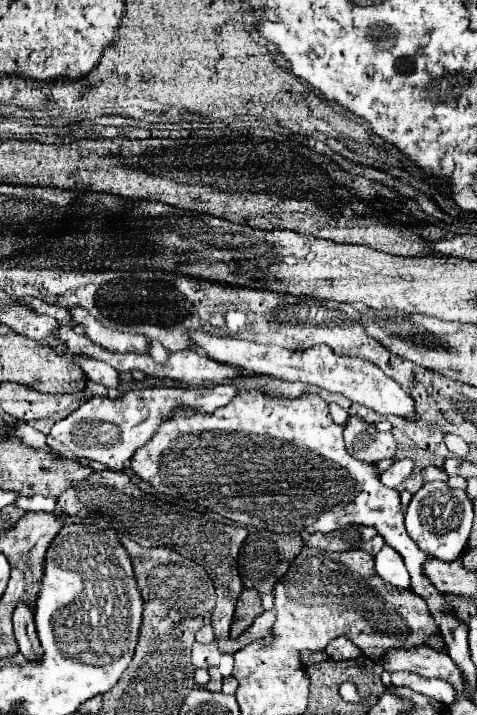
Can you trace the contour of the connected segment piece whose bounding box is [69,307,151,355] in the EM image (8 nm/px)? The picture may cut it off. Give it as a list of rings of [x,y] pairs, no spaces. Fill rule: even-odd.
[[[81,307],[69,309],[73,315],[73,321],[81,325],[87,333],[87,337],[105,347],[113,353],[137,353],[137,355],[149,355],[151,353],[151,341],[145,335],[129,335],[123,331],[109,331],[107,327],[101,327],[97,319],[93,319],[87,311],[81,311]]]

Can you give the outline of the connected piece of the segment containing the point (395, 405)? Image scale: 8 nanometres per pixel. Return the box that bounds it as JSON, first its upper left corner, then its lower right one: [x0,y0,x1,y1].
[191,331,417,421]

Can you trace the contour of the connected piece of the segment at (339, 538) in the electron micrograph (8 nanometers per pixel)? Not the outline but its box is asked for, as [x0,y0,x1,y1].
[305,525,377,551]

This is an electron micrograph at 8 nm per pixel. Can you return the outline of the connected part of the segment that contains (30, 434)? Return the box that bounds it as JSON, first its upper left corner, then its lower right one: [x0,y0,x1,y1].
[15,423,51,451]

